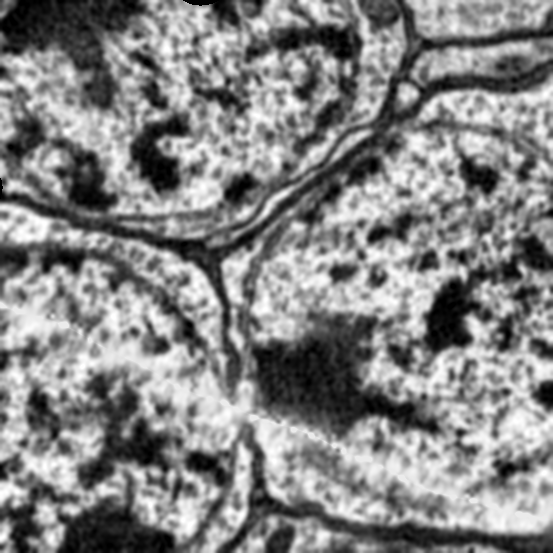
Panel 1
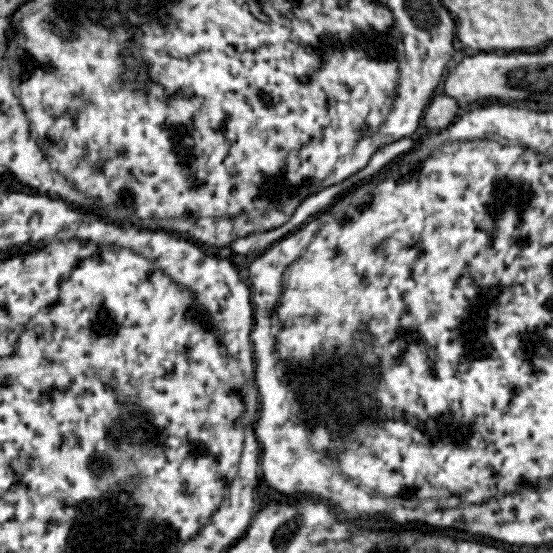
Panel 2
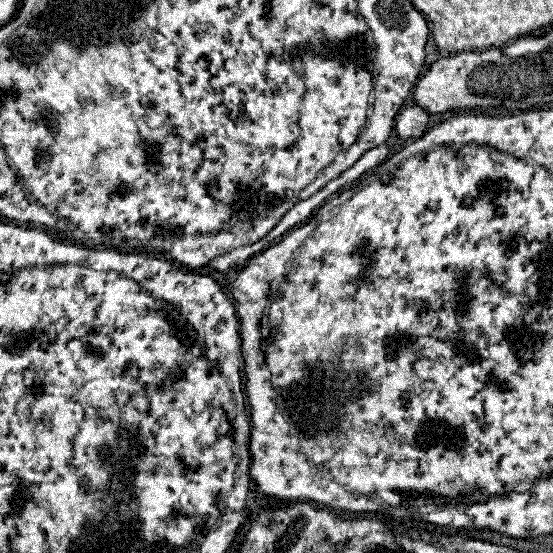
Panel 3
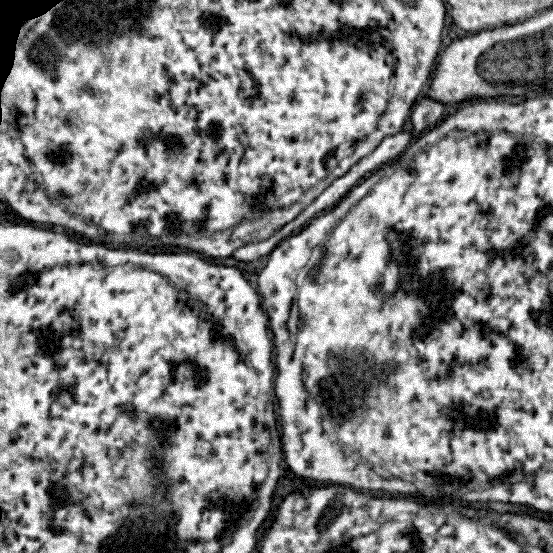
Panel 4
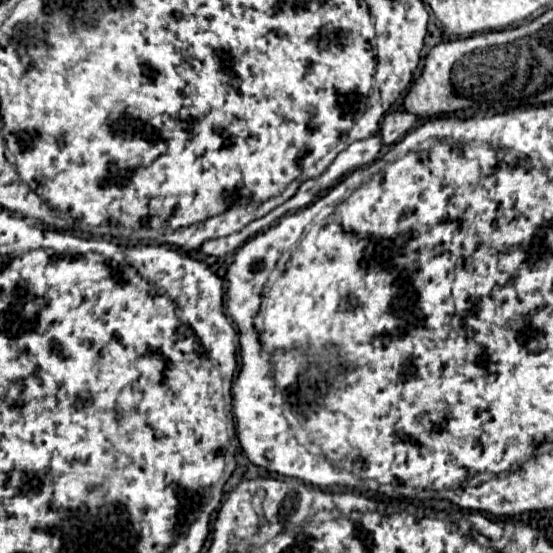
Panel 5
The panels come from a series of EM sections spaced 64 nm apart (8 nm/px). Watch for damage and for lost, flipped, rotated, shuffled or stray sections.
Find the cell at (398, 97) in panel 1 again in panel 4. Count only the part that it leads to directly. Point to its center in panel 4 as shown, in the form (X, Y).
(427, 114)

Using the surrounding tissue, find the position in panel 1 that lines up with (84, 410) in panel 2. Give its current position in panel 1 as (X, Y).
(75, 421)

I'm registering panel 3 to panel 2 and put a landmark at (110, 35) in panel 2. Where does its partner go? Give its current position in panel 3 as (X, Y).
(80, 58)

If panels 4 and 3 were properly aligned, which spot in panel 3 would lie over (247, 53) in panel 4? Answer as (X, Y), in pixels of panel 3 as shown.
(231, 61)

